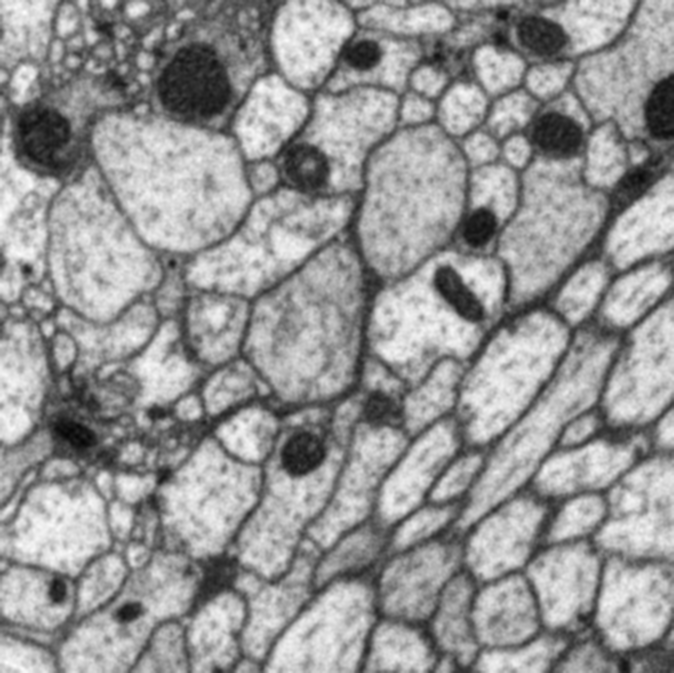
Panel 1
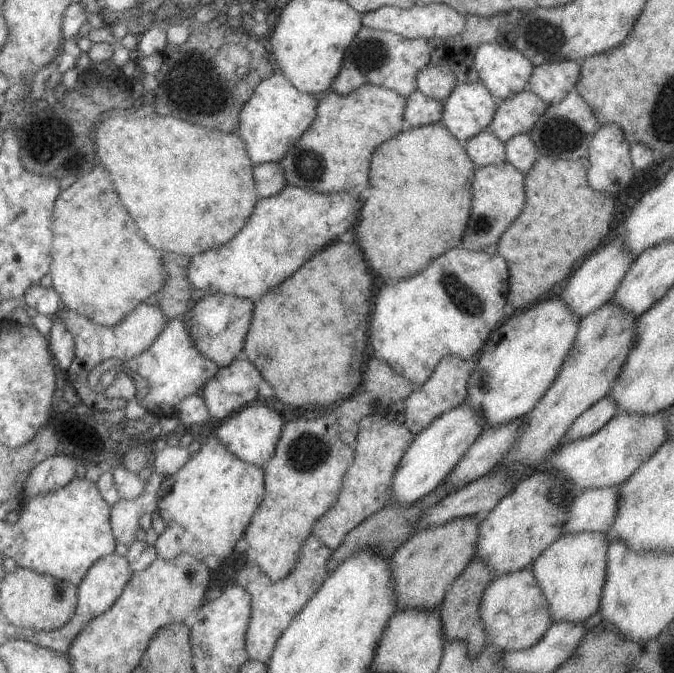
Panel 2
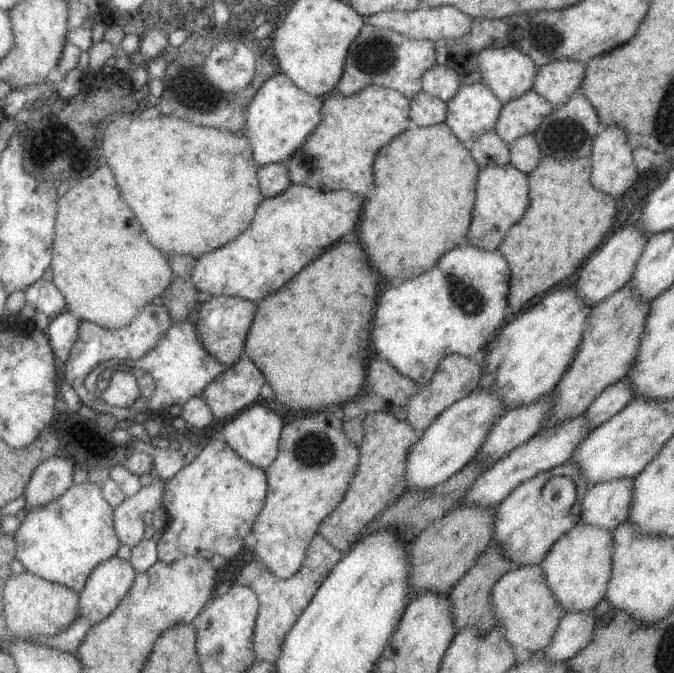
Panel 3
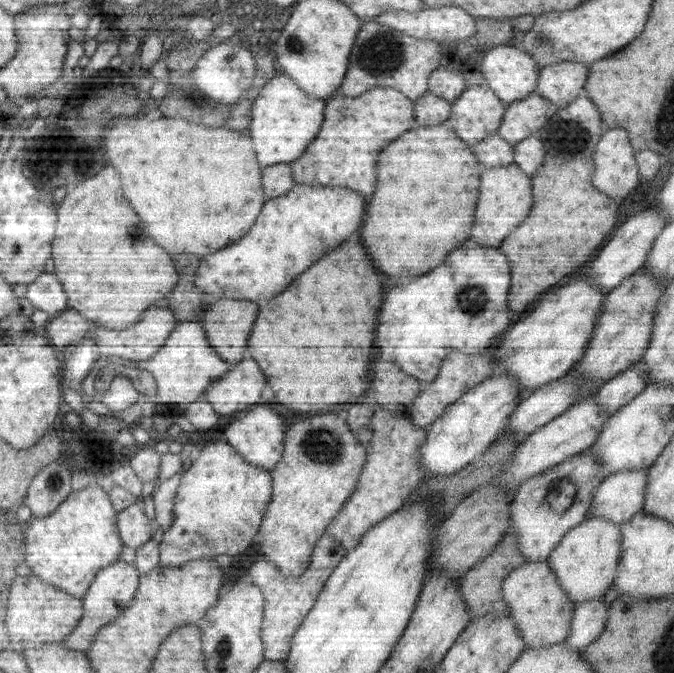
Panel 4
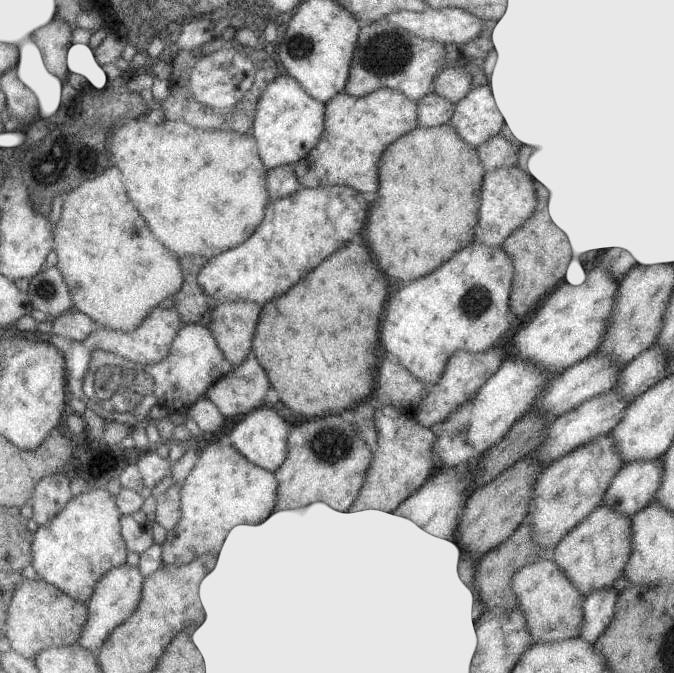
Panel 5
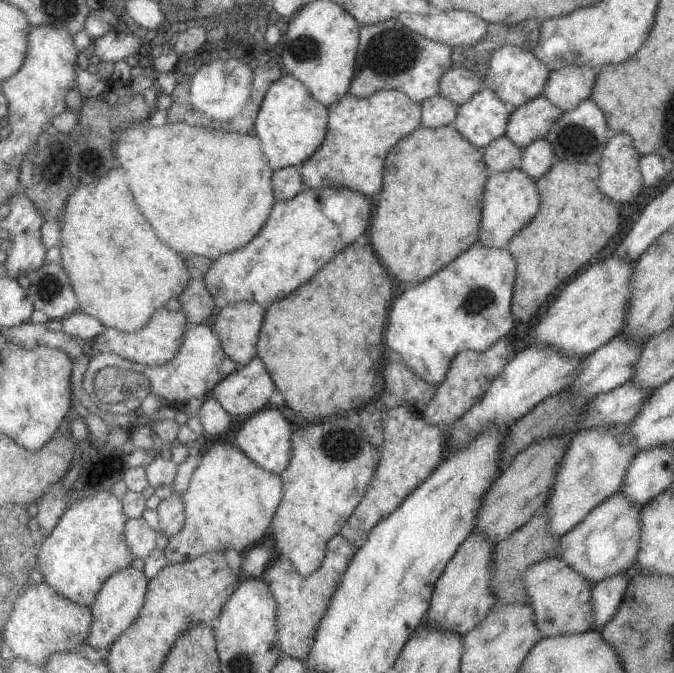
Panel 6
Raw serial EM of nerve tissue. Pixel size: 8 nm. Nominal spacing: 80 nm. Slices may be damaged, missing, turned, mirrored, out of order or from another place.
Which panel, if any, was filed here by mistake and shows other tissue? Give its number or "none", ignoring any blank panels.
none

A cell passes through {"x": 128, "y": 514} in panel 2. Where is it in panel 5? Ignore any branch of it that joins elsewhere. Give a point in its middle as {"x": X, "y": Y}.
{"x": 136, "y": 530}

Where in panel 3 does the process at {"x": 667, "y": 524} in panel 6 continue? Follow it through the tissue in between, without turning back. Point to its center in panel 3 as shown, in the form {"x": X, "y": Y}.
{"x": 650, "y": 573}

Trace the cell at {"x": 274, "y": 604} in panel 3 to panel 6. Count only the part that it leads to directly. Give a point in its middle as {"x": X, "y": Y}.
{"x": 301, "y": 600}

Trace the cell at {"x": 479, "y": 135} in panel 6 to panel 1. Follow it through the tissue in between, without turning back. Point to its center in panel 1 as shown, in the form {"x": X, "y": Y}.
{"x": 462, "y": 108}

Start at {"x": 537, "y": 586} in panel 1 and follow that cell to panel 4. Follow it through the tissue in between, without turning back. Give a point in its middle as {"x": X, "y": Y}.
{"x": 585, "y": 562}

